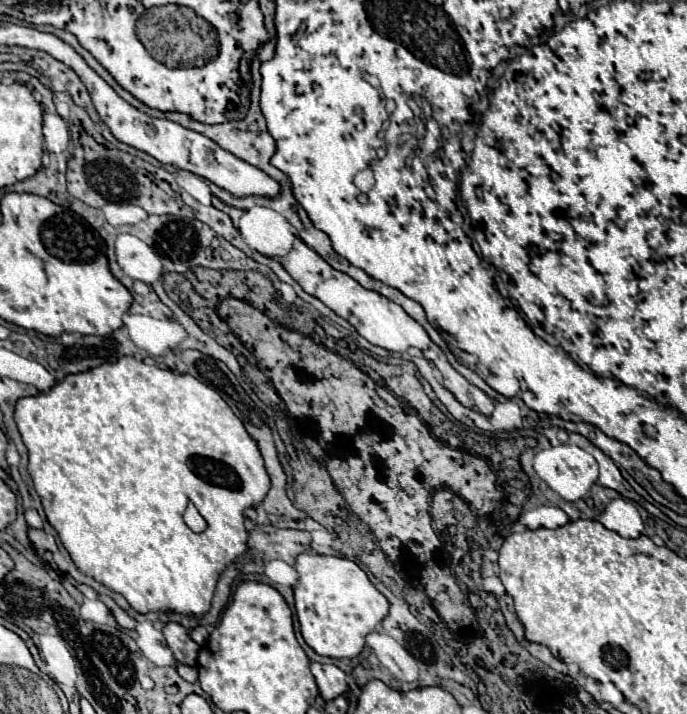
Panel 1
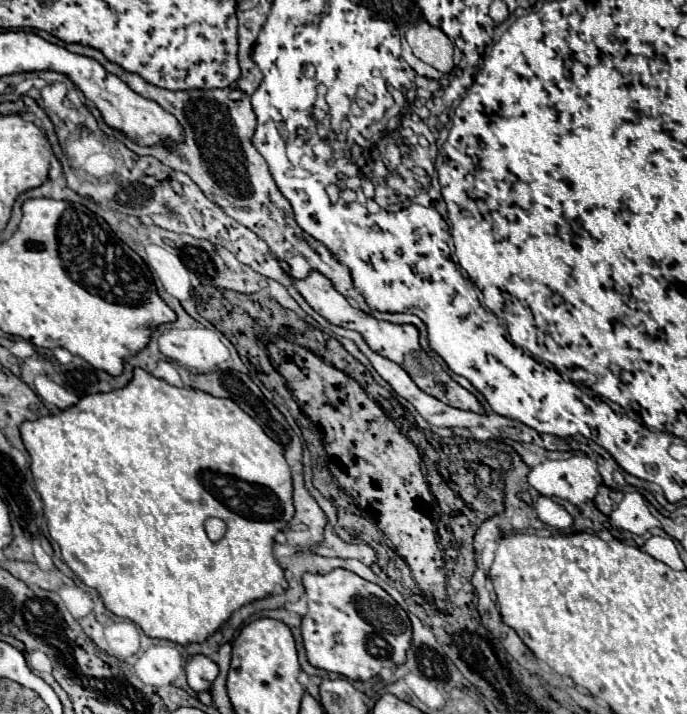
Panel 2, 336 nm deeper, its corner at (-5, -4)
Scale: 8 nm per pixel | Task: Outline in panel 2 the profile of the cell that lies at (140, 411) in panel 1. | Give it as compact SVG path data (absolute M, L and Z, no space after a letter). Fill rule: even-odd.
M137 368L135 376L133 376L131 384L127 384L127 388L119 388L119 390L107 392L107 394L85 396L75 406L71 406L59 414L51 414L51 416L27 422L21 428L21 438L23 438L23 444L29 452L29 456L31 456L31 472L35 478L35 490L39 492L39 496L43 500L43 514L47 518L49 534L59 544L63 562L77 574L77 578L85 586L99 592L99 596L109 612L113 612L115 616L133 620L137 626L141 626L141 630L149 638L169 640L169 642L175 642L181 646L191 644L191 642L205 642L241 606L287 590L287 580L283 576L283 570L277 564L277 560L273 558L273 542L275 542L273 538L277 532L287 530L289 520L295 514L291 468L285 462L283 448L277 442L273 442L265 434L265 430L249 414L245 414L233 400L215 398L201 390L175 388L175 386L167 384L165 380L155 378L153 374ZM203 470L213 470L223 476L235 476L239 480L245 480L245 486L241 484L241 492L239 492L239 504L235 508L229 508L225 502L221 502L221 498L217 498L211 488L207 488L207 492L203 492L203 486L199 480L199 474ZM209 516L227 520L227 532L219 542L211 542L207 538L205 520Z

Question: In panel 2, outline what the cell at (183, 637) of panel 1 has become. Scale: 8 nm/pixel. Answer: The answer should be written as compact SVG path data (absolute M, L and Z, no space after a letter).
M193 656L187 664L187 682L195 692L211 692L211 686L219 674L219 668L213 660L205 656Z

